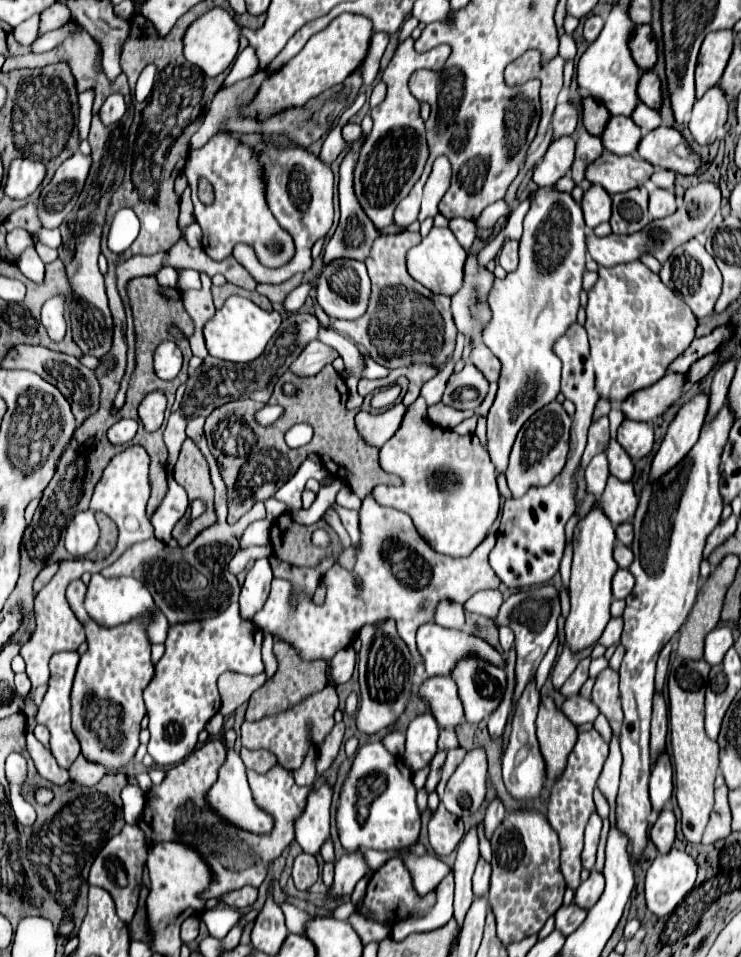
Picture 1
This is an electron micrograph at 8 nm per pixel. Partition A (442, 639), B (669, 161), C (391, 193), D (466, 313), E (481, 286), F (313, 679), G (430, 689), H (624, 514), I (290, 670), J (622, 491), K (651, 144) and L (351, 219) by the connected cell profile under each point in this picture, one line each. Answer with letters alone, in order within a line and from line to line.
A
B K
C
D E
F I
G
H J
L

